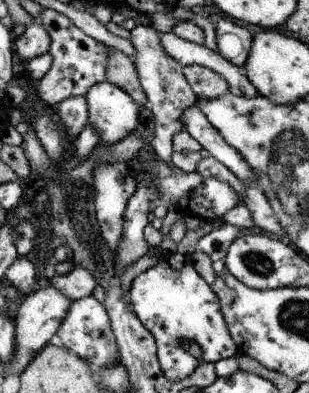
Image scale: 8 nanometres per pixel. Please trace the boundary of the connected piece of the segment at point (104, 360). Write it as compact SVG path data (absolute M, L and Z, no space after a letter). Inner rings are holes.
M94 296L83 297L72 302L68 315L62 319L56 331L55 339L78 357L86 360L93 372L100 367L108 367L120 362L118 344L110 327L110 317L104 305Z

